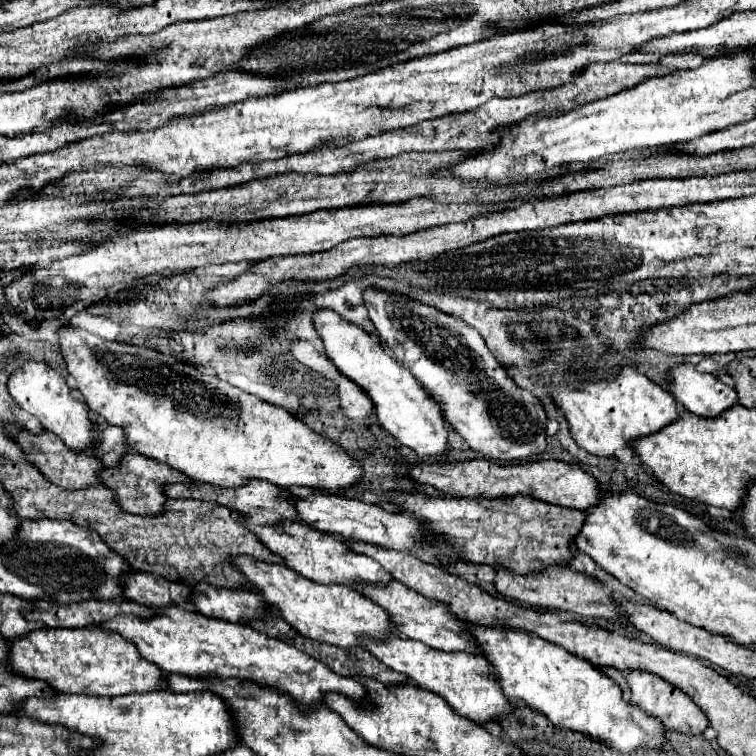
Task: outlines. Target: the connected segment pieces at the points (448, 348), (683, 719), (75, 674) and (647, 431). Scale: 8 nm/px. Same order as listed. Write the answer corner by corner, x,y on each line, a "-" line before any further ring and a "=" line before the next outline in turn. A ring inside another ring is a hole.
367,289
363,297
381,341
399,363
411,369
425,391
443,401
447,423
473,451
493,461
521,461
543,451
547,423
543,403
507,377
473,327
401,295
=
625,671
623,675
627,677
629,689
631,689
631,699
629,701
633,705
641,707
645,713
659,717
663,721
665,729
687,733
687,735
697,735
697,733
701,733
701,731
707,729
709,719
705,719
705,713
681,689
669,685
663,679
657,679
655,675
647,673
647,671
=
43,629
9,641
9,667
31,679
43,679
61,693
83,695
127,695
167,689
165,673
141,657
135,645
115,631
87,629
=
623,367
611,381
583,383
573,389
551,389
553,401
565,411
565,419
571,427
571,435
579,447
597,457
615,457
615,451
631,447
637,439
653,435
679,419
683,407
669,391
653,383
633,367

